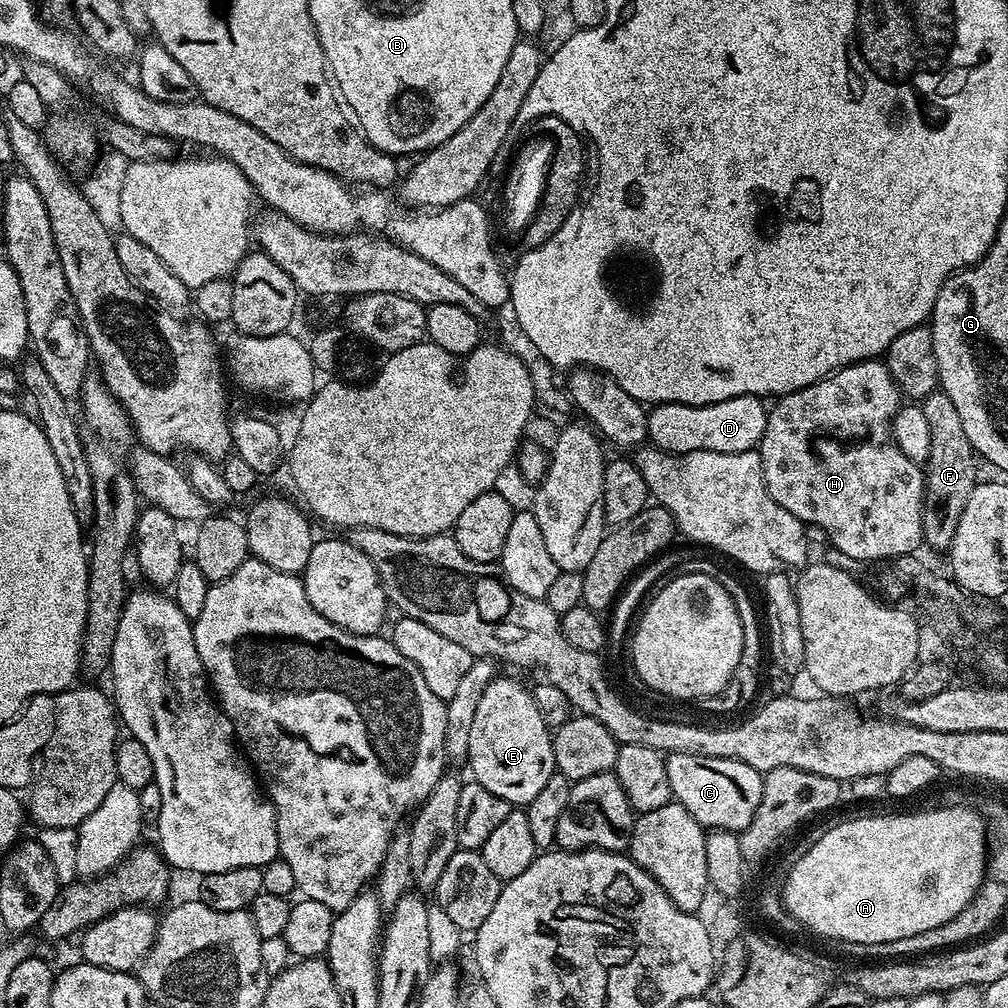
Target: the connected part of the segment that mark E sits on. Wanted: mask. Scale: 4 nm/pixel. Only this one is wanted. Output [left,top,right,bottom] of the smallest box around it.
[467,674,557,806]

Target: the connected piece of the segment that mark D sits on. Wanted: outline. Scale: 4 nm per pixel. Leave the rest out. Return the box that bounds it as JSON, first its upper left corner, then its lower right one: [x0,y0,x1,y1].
[648,395,767,455]

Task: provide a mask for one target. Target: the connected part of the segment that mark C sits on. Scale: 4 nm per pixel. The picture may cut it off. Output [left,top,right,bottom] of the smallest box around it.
[666,752,764,834]

